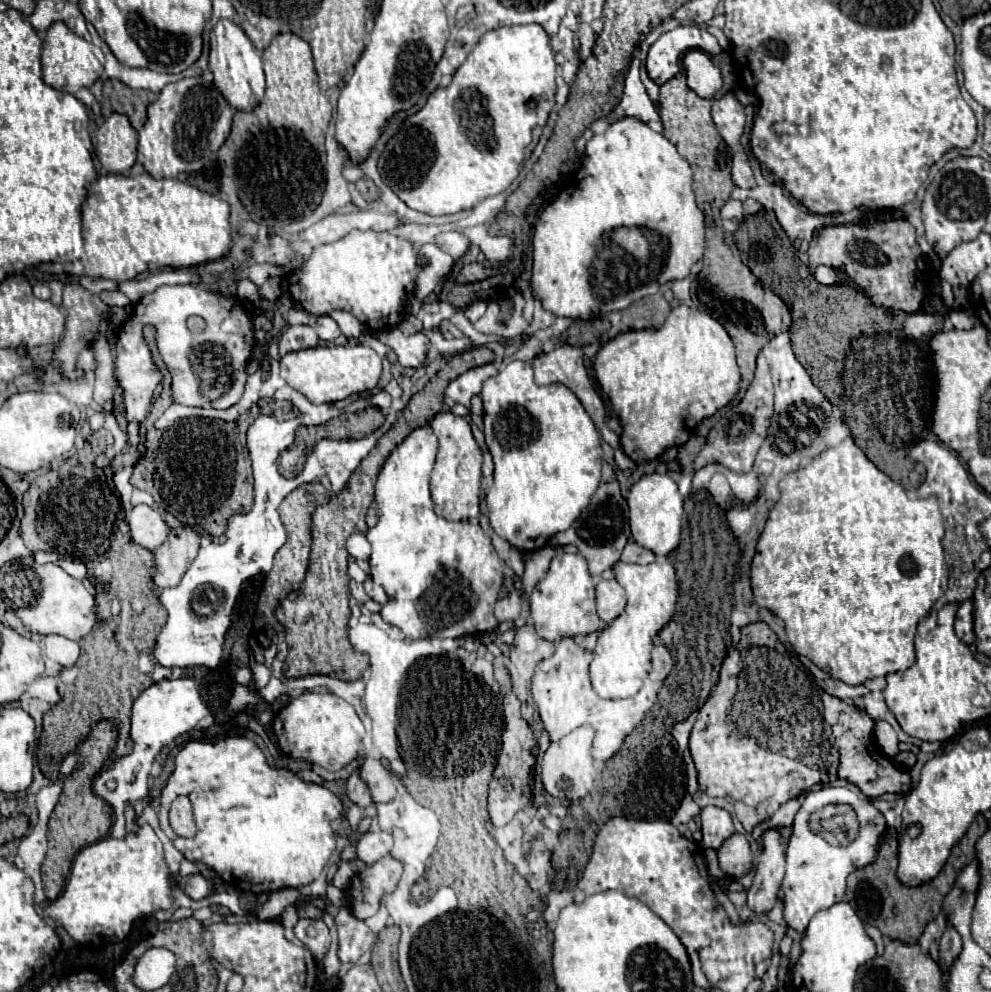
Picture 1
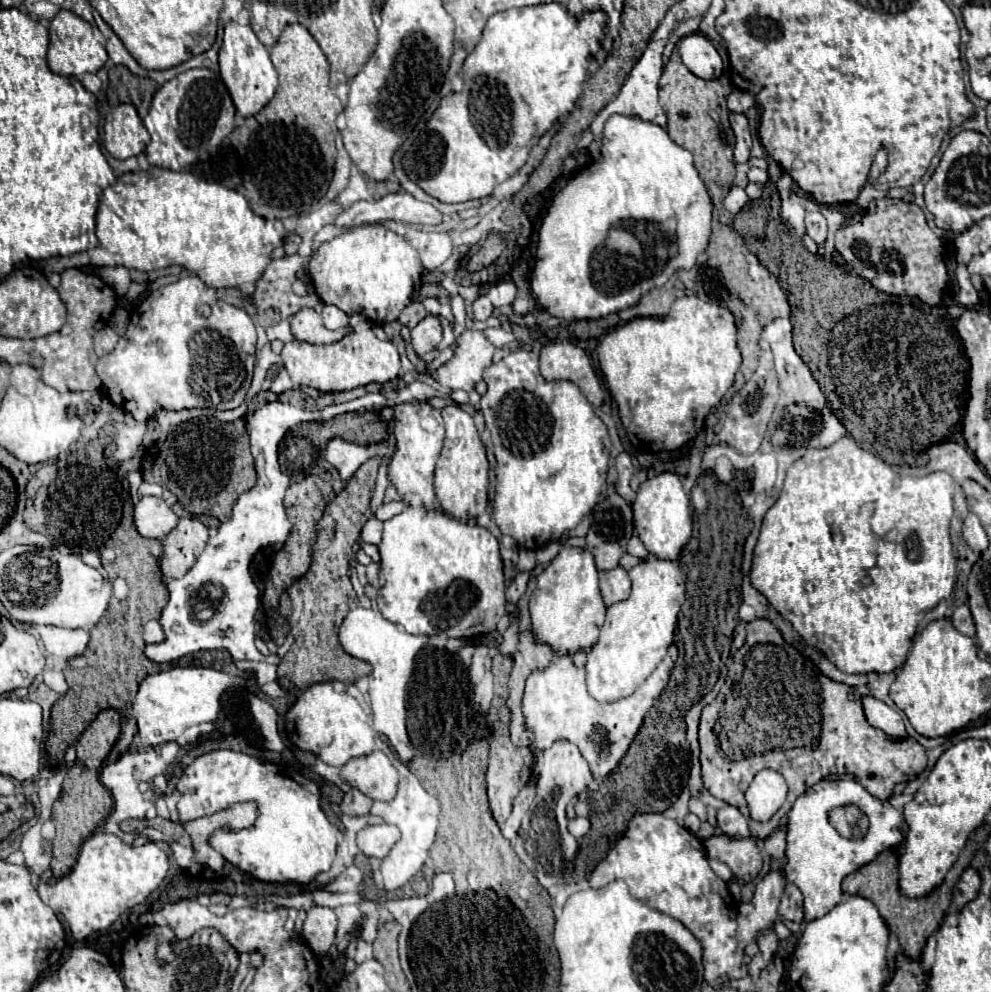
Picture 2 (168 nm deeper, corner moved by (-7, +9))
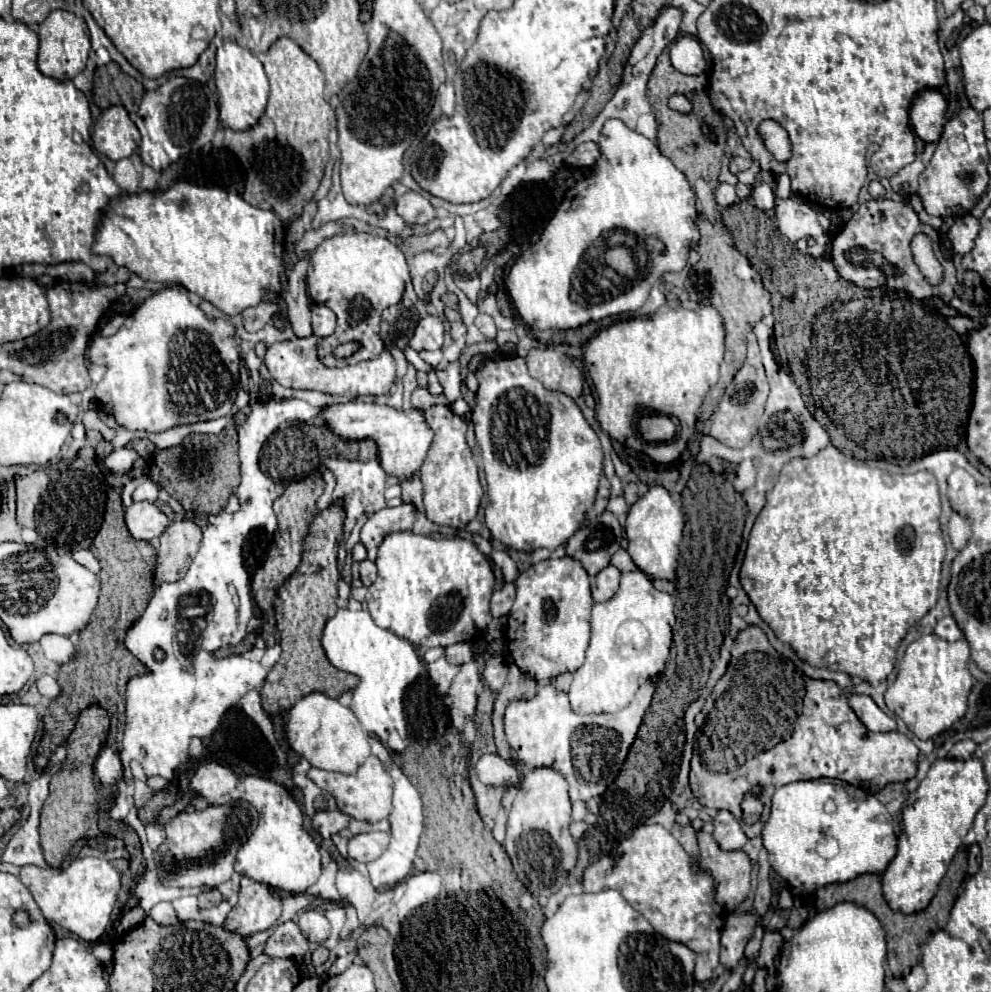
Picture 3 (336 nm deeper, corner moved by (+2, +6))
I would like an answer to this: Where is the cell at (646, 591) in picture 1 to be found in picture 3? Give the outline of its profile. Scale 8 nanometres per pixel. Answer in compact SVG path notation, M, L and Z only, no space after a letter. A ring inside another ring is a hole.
M626 572L620 590L608 602L594 604L592 640L586 650L586 662L574 672L568 690L570 704L578 714L618 712L630 704L640 684L664 670L674 626L674 598L652 586L646 574Z

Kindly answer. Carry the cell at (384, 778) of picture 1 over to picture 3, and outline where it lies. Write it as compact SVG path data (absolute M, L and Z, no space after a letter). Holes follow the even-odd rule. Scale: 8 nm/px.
M370 756L354 774L340 774L340 772L326 772L312 768L308 776L326 792L330 792L336 798L336 804L340 810L346 810L352 818L378 822L386 818L392 810L392 778L384 770L382 762L376 756Z

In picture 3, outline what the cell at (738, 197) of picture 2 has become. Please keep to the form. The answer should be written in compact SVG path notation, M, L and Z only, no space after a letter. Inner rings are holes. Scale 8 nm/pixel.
M720 184L720 186L716 188L716 202L718 202L718 206L726 208L726 206L732 206L736 200L738 200L738 196L736 196L736 192L734 192L734 186L730 186L730 184Z

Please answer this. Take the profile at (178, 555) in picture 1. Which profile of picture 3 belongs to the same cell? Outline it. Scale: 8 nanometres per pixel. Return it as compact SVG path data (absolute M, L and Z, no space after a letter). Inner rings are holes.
M180 520L172 522L159 538L156 580L176 582L186 574L194 554L198 552L202 530L192 520Z

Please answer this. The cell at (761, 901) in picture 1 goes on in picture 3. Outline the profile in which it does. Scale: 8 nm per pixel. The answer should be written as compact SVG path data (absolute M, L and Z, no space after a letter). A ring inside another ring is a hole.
M756 912L728 914L722 930L722 946L720 946L720 962L724 964L724 968L730 970L744 958L744 948L758 924L760 924L760 916Z

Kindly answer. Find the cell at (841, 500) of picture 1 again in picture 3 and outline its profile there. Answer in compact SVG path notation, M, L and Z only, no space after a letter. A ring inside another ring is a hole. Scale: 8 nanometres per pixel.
M826 446L812 458L794 458L790 460L782 472L774 488L768 492L768 502L758 514L750 538L748 538L748 550L746 558L740 570L740 582L746 590L748 598L756 606L762 620L774 630L778 640L784 644L790 644L794 652L808 662L810 666L838 670L850 676L860 676L862 680L870 682L872 686L878 686L888 678L888 674L894 668L896 662L896 650L900 640L906 636L906 632L930 610L936 606L938 590L940 590L940 572L942 572L942 560L944 560L944 538L940 532L940 494L938 494L938 482L930 472L916 472L916 474L890 474L880 468L868 466L866 462L858 462L852 456L840 452L834 446Z

